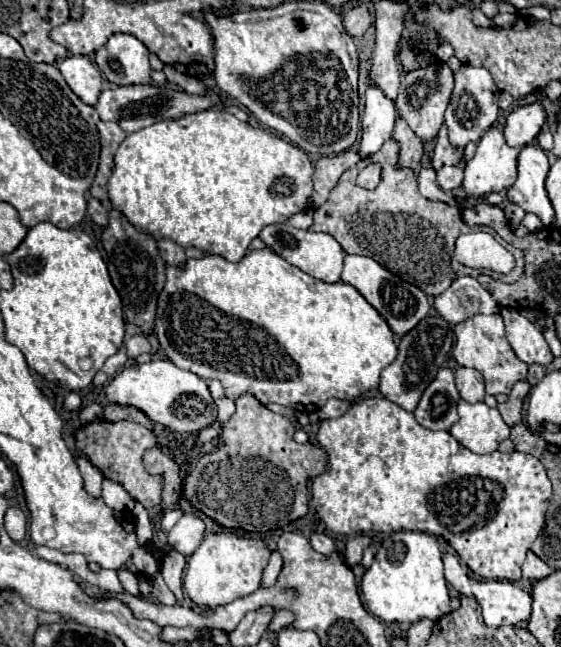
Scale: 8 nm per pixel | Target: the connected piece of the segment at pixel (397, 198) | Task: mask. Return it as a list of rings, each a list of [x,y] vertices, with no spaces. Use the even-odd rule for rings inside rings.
[[[388,139],[378,153],[362,159],[354,169],[344,171],[338,185],[330,191],[328,201],[314,211],[314,225],[310,229],[332,235],[346,253],[362,253],[366,257],[374,257],[374,261],[390,269],[394,275],[406,277],[410,283],[418,285],[428,297],[436,297],[444,293],[456,277],[450,267],[454,241],[464,233],[492,233],[492,229],[484,225],[468,227],[462,221],[458,207],[434,203],[422,197],[414,171],[398,169],[396,161],[398,143],[394,139]],[[366,163],[378,163],[382,167],[382,177],[374,191],[356,185],[356,175],[366,167]]]

